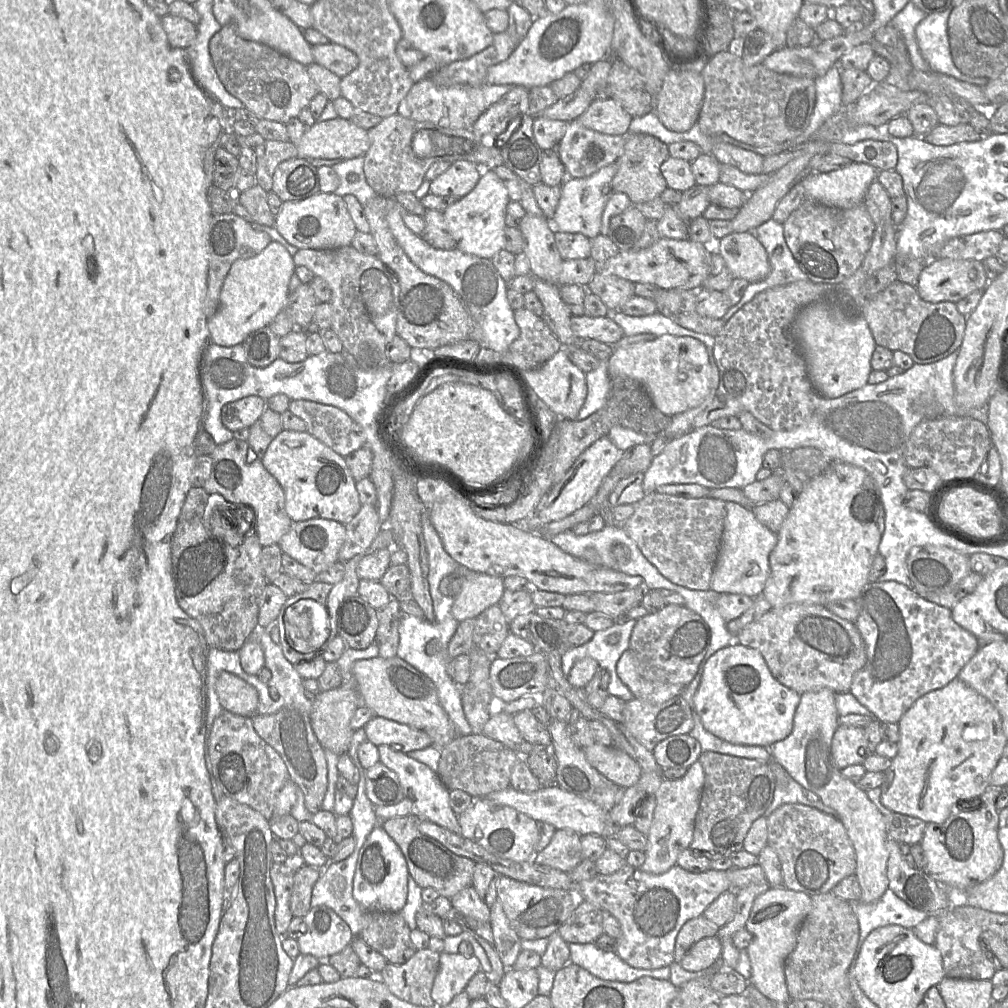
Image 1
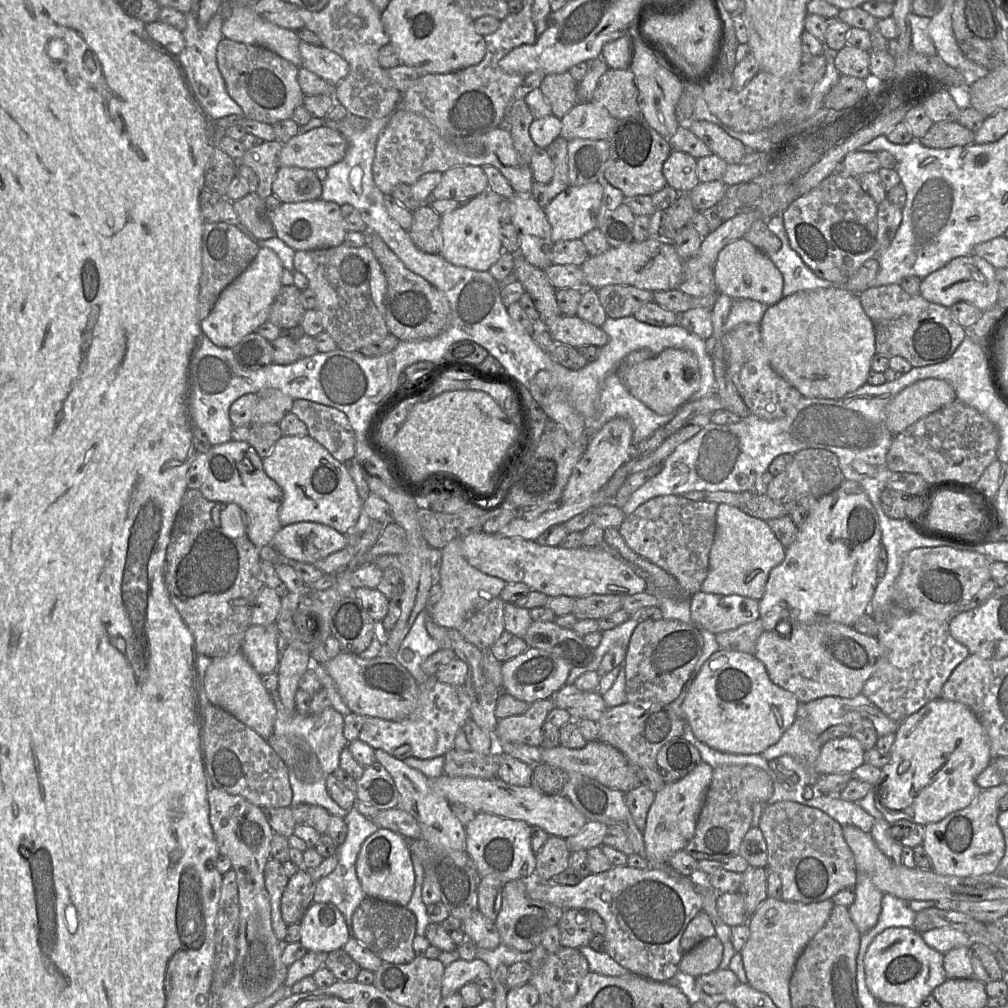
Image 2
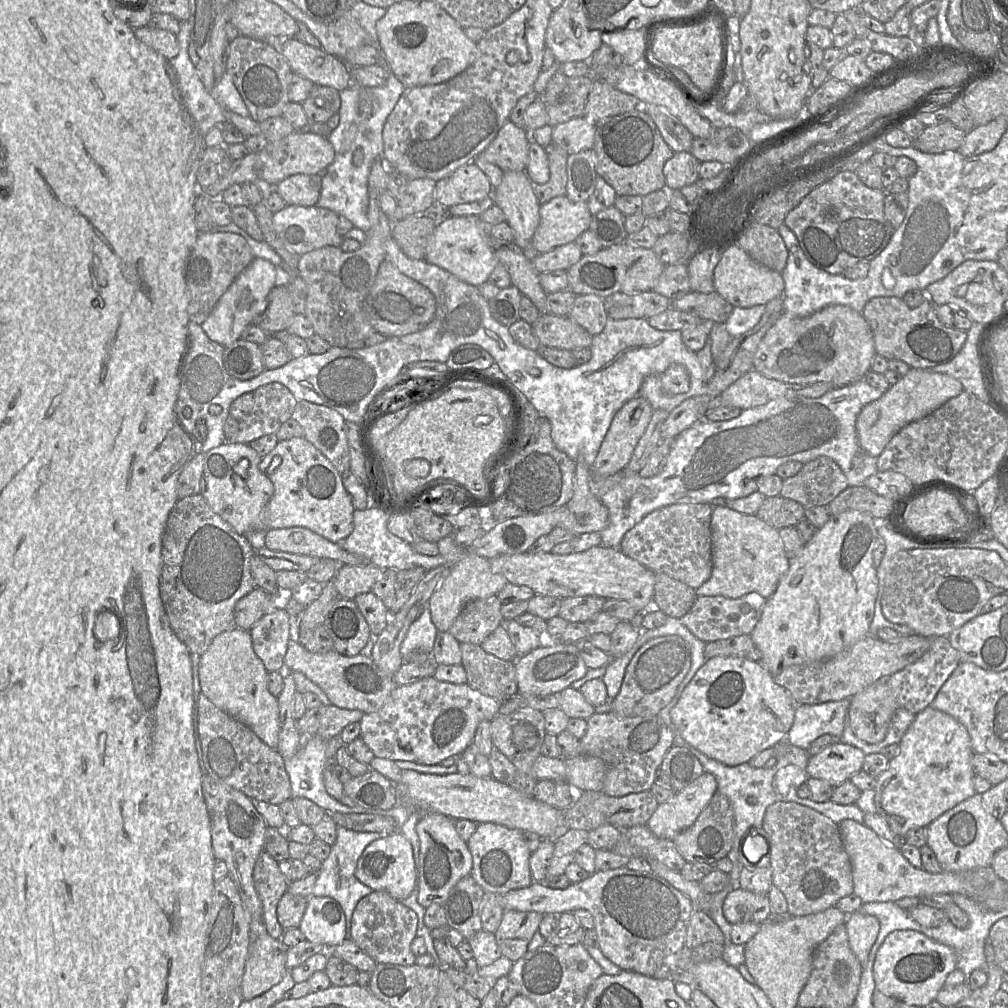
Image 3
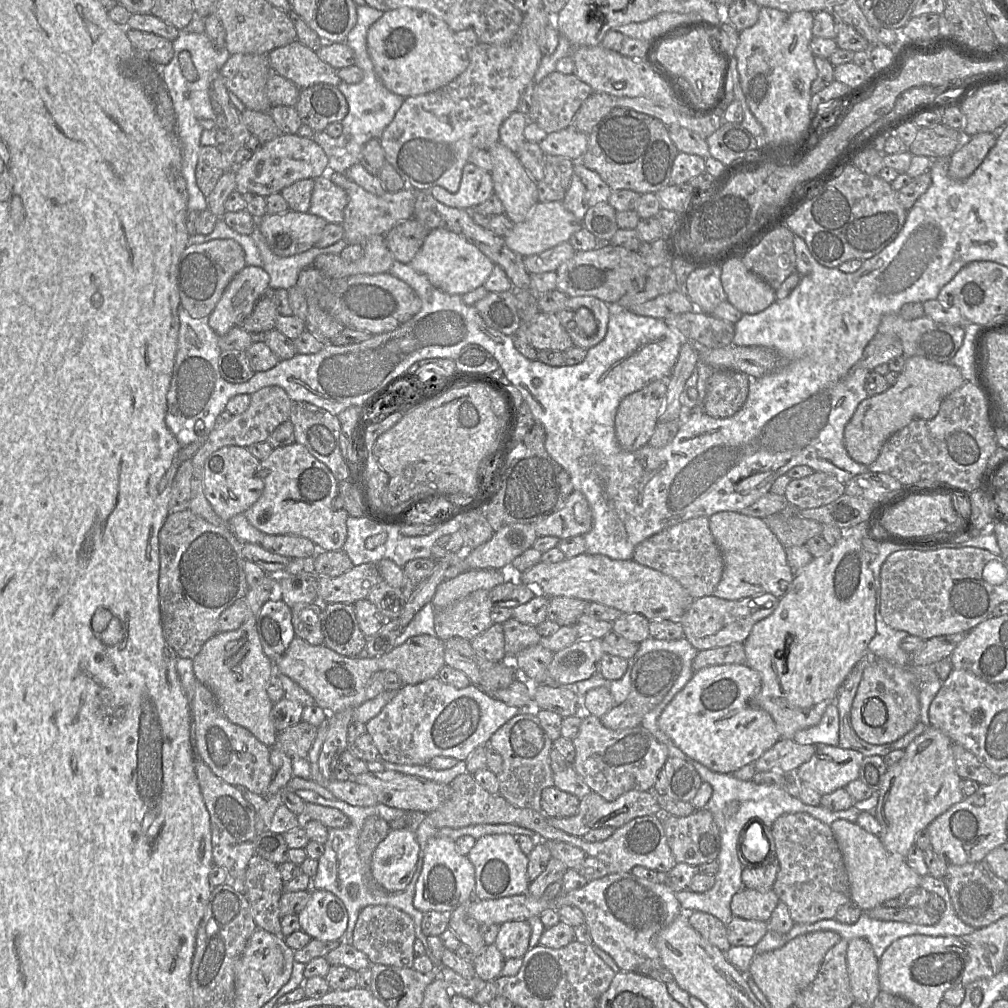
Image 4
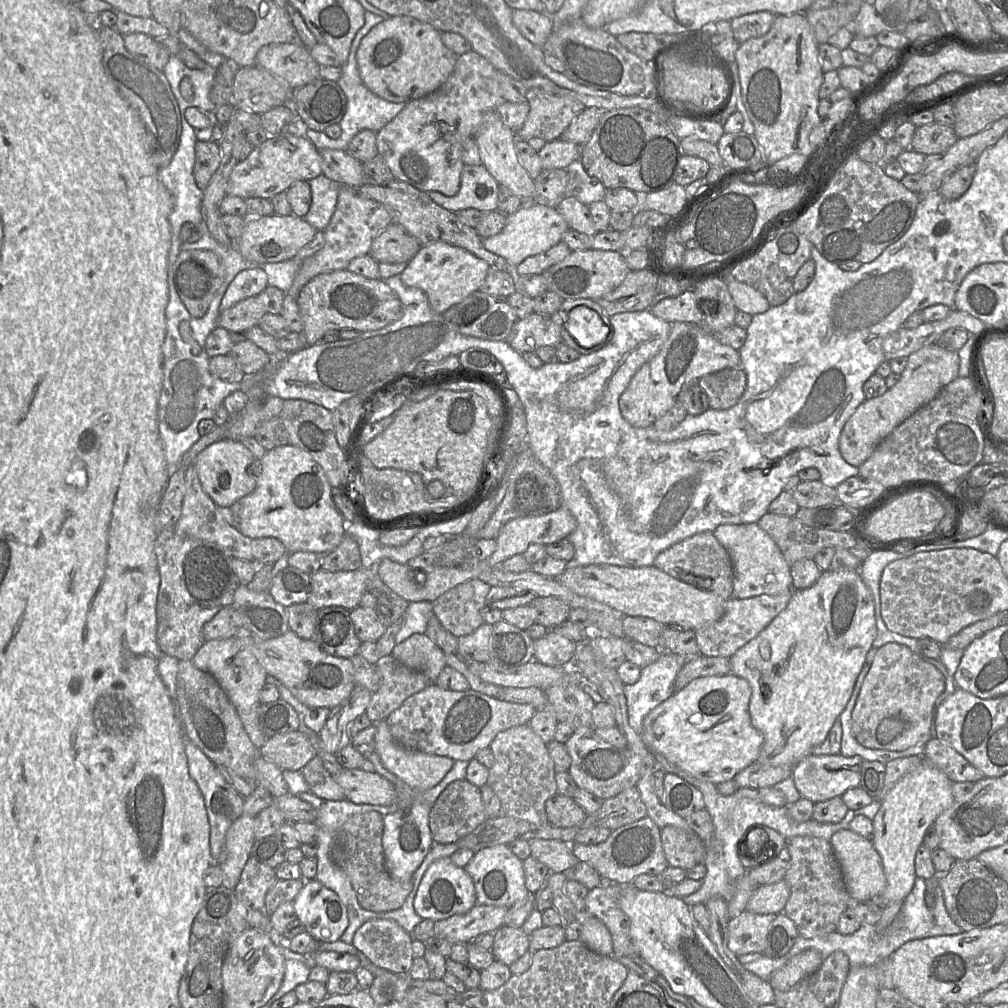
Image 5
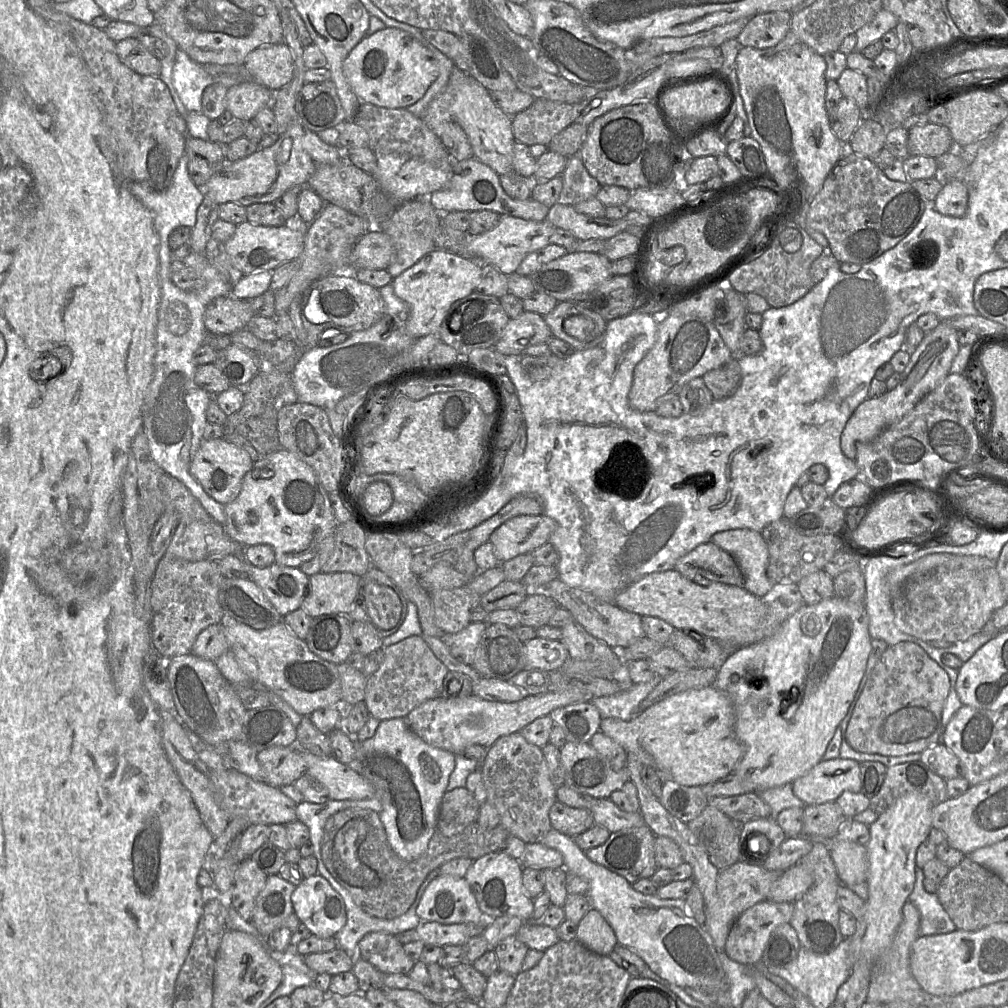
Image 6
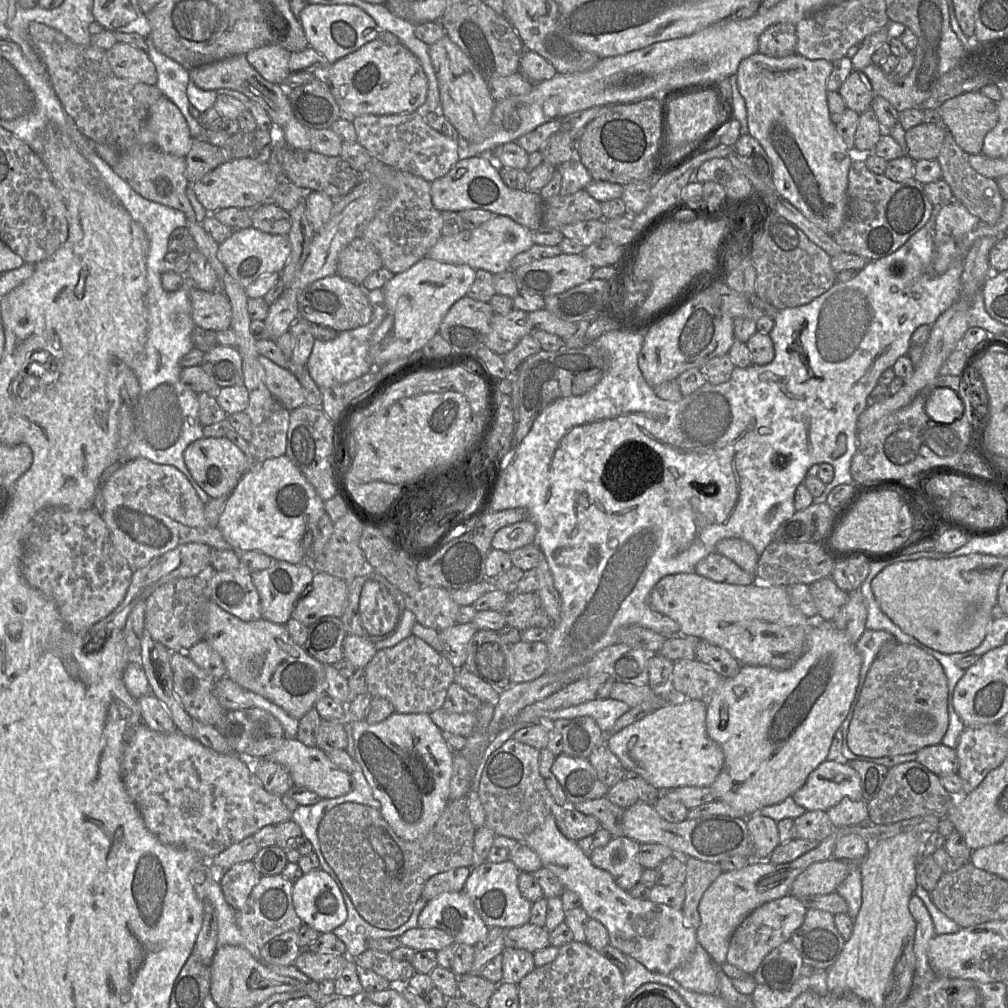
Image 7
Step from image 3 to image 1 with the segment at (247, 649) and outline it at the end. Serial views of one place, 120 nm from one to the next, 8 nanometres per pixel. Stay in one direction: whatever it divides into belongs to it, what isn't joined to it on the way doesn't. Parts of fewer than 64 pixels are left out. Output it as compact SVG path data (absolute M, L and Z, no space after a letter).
M221 672L216 679L215 689L224 710L251 718L257 714L257 690L238 676Z

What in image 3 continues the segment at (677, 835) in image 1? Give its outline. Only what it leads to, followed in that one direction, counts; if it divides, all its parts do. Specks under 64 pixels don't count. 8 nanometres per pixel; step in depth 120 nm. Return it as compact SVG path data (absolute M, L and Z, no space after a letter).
M705 772L684 789L675 792L672 798L658 805L656 811L648 820L648 828L659 838L674 840L684 829L690 827L708 805L717 791L717 780Z

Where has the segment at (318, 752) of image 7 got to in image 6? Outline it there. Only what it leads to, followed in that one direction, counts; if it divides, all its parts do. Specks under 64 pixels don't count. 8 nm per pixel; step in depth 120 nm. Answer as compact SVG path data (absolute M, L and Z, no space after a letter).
M304 751L306 773L322 783L332 800L364 800L374 796L374 788L359 773L332 756Z

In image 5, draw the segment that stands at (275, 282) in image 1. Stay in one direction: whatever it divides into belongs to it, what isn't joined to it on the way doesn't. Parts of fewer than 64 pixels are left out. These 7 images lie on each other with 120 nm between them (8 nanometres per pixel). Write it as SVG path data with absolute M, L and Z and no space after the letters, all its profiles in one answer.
M253 266L239 272L229 285L221 301L220 313L242 300L260 294L267 286L267 273L260 267Z

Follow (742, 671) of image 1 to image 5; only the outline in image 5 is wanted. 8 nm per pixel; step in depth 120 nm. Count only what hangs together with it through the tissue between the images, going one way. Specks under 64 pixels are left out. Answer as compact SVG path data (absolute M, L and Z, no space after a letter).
M732 673L697 678L645 716L642 741L653 754L662 755L670 764L699 780L715 785L729 781L758 759L764 742L763 735L751 723L748 710L751 694L748 681Z

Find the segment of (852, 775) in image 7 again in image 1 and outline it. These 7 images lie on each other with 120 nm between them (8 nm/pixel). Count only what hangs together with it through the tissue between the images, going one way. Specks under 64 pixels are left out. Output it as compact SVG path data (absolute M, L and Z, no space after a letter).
M839 725L832 738L831 754L839 769L863 764L870 755L864 728Z

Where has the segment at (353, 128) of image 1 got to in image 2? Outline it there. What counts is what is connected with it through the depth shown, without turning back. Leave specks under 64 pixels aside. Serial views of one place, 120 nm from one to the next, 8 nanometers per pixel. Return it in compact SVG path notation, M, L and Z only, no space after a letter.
M326 126L299 133L283 143L279 154L279 168L299 167L310 170L328 169L346 155L345 136Z

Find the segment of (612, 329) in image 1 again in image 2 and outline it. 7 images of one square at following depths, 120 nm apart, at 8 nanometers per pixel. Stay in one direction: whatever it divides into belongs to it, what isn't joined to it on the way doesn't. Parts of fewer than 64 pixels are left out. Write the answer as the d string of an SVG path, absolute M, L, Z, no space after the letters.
M561 315L548 331L555 343L563 343L575 348L585 345L604 346L608 336L601 327L589 323L577 315Z

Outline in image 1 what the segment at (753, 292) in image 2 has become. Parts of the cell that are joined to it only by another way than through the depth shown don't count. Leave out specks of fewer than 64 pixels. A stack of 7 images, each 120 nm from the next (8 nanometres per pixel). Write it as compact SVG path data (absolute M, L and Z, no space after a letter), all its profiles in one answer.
M750 232L730 233L716 241L713 250L723 257L734 278L751 283L762 281L770 274L767 252Z

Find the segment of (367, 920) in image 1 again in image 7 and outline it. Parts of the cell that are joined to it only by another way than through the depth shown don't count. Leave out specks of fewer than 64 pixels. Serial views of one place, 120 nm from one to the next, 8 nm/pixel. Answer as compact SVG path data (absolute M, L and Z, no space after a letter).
M369 948L352 960L355 960L357 965L386 978L392 986L404 986L416 973L410 962L396 960L389 953Z

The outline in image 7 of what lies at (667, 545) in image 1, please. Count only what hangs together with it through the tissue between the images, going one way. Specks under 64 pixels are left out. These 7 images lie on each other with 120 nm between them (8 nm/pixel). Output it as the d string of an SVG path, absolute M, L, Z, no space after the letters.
M716 551L699 561L694 573L715 582L734 585L750 585L755 581L755 575L745 572L732 560Z

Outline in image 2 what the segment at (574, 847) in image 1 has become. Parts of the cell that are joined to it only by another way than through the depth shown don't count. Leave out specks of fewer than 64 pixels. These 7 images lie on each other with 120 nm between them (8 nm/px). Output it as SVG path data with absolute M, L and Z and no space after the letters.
M549 836L543 847L536 853L535 877L538 880L550 881L569 867L570 855L571 852L564 838Z

